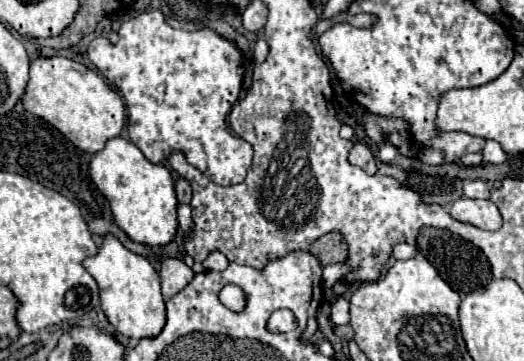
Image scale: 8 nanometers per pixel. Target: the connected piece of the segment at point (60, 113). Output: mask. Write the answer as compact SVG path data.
M38 57L30 61L30 79L22 95L28 113L54 125L66 139L88 153L100 151L108 139L118 137L124 127L124 103L100 73L66 57Z

